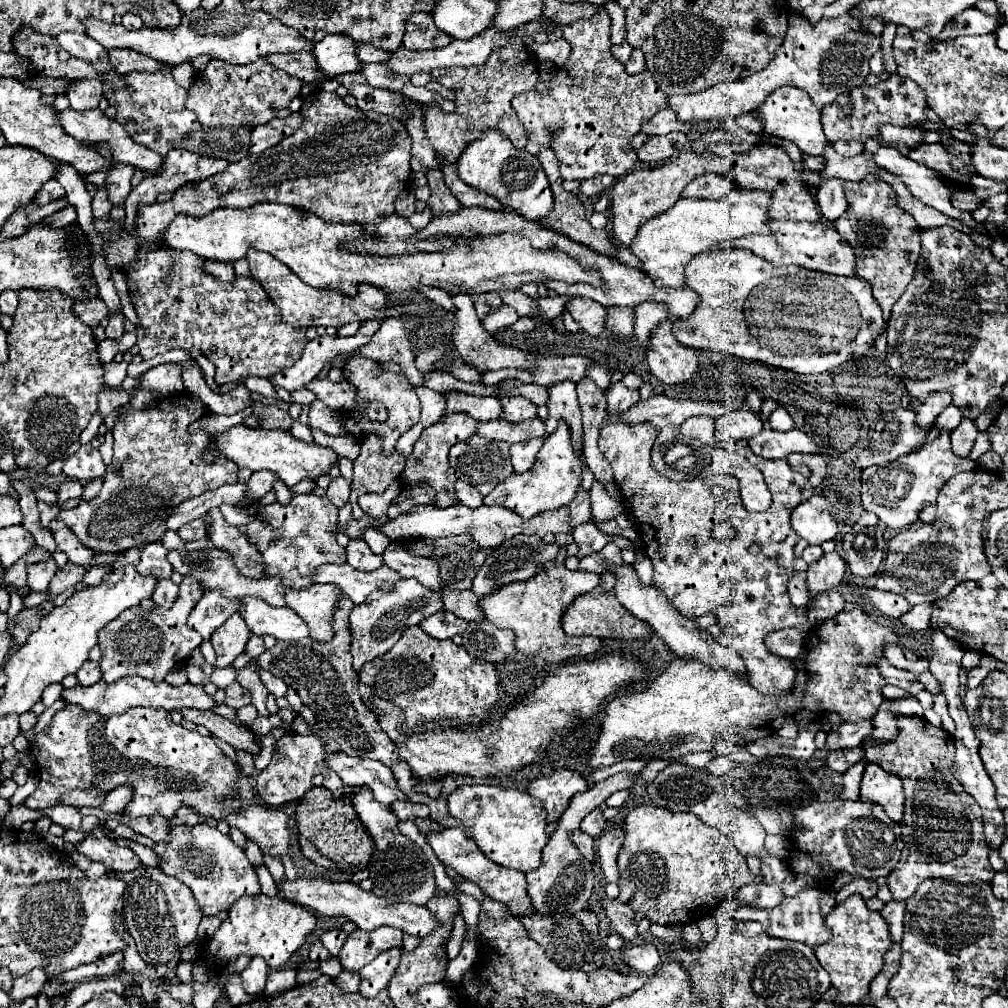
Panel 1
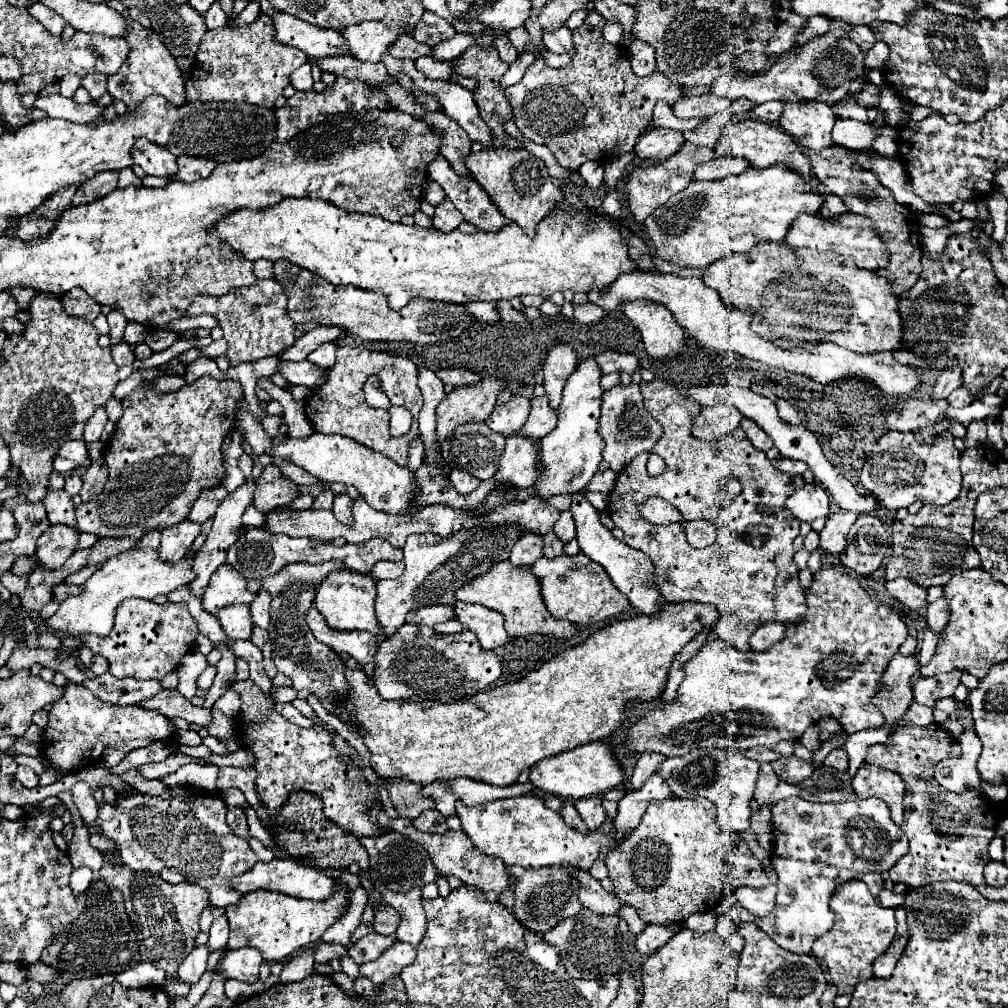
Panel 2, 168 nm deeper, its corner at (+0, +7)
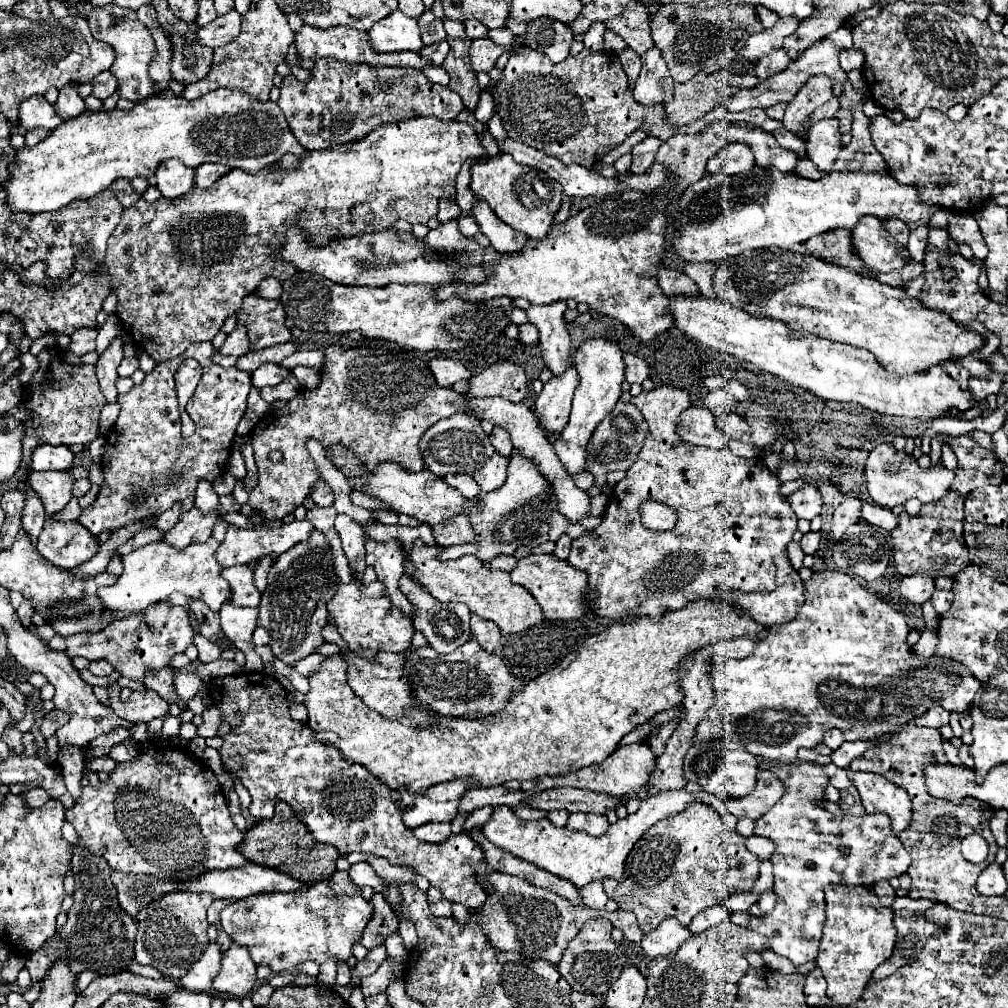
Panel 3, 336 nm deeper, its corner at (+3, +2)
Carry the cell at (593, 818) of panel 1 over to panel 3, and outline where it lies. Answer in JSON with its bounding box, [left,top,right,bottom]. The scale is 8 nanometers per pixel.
[567,813,609,835]

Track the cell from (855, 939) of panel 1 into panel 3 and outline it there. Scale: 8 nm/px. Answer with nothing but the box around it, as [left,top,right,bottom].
[815,885,897,1005]

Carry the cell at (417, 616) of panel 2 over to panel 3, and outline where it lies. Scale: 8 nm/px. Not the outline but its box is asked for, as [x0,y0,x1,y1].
[365,543,417,619]

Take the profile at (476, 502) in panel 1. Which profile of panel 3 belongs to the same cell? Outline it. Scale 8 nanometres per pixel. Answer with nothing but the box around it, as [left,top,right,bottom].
[443,473,479,499]

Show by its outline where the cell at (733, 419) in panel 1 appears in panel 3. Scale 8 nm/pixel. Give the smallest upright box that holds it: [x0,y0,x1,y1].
[677,407,729,449]

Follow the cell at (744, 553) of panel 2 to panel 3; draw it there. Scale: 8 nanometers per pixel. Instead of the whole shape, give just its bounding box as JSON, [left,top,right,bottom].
[567,387,805,627]

